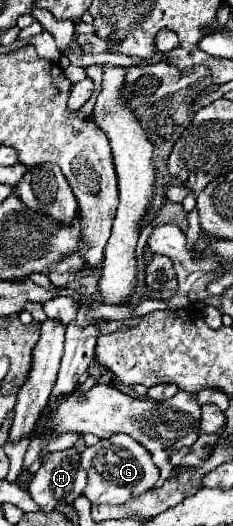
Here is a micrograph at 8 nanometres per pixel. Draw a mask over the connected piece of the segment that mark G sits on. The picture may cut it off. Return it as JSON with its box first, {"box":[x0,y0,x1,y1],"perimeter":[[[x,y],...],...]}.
{"box":[81,433,159,505],"perimeter":[[[115,433],[109,439],[101,439],[97,445],[87,447],[81,455],[81,465],[87,471],[87,487],[83,493],[93,505],[123,505],[125,501],[151,489],[159,479],[159,469],[151,461],[151,453],[123,433]]]}

